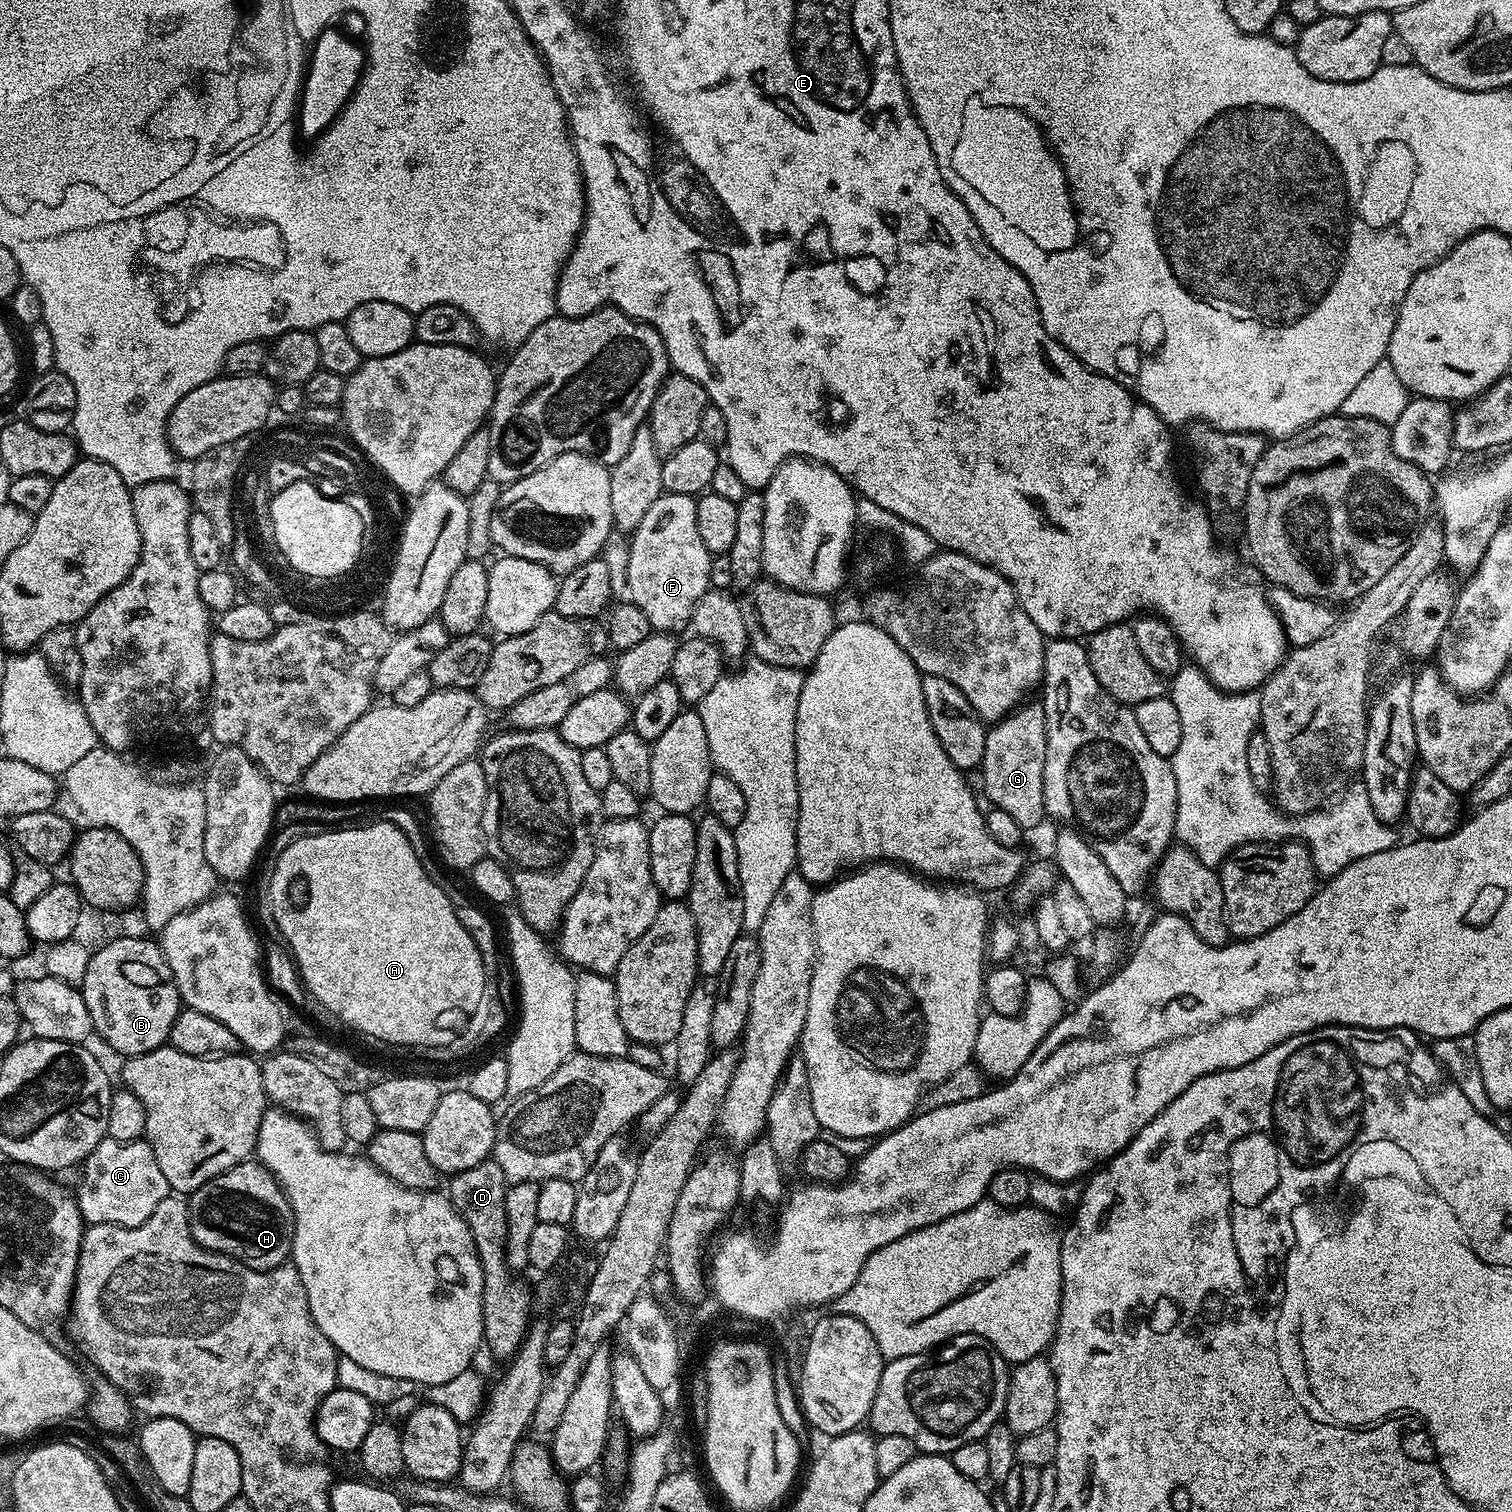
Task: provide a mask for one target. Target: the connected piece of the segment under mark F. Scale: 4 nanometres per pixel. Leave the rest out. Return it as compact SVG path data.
M664 492L646 510L642 522L630 533L630 570L628 571L627 599L646 614L649 624L657 632L680 634L689 627L692 611L696 603L710 590L710 566L713 553L706 550L702 537L698 534L695 499L686 494Z

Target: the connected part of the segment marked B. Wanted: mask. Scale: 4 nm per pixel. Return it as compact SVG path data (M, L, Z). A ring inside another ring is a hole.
M118 938L109 944L103 944L91 953L89 964L86 966L85 982L82 987L84 1001L86 1002L86 1010L90 1010L90 1018L92 1019L92 1027L95 1035L101 1036L110 1047L116 1052L121 1052L121 1057L141 1056L142 1054L150 1054L150 1050L158 1050L168 1044L168 1035L174 1026L174 1018L178 1018L178 1014L182 1010L182 1001L178 994L178 986L174 982L174 978L170 974L170 966L164 957L164 951L161 950L159 943L155 939L149 938Z

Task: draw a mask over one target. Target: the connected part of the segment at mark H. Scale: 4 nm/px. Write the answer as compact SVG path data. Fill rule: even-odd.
M249 1158L235 1164L230 1170L210 1178L197 1192L187 1197L188 1221L190 1234L194 1242L198 1242L206 1250L241 1260L259 1272L285 1263L291 1257L294 1242L294 1214L282 1186L274 1178L274 1174L267 1166L255 1158Z

